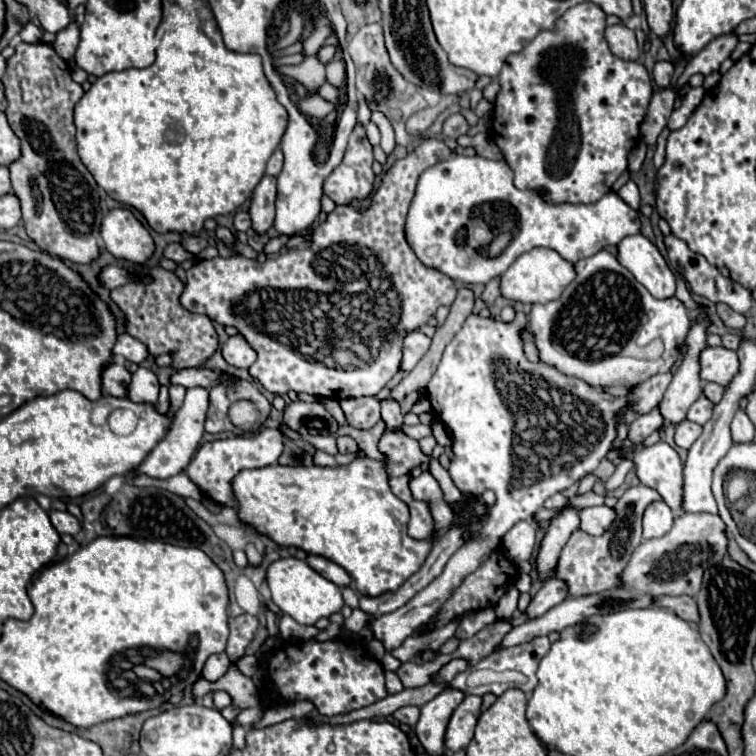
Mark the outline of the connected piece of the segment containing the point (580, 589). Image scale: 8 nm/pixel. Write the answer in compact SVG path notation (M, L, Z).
M637 485L625 491L623 497L617 501L617 521L599 537L587 535L585 531L577 529L567 545L561 551L559 565L555 577L559 581L565 581L569 587L571 597L583 597L583 595L595 595L613 587L623 585L623 571L629 565L629 559L633 551L641 545L643 529L641 529L641 515L645 507L653 501L659 501L661 495L655 489L649 489L647 485Z

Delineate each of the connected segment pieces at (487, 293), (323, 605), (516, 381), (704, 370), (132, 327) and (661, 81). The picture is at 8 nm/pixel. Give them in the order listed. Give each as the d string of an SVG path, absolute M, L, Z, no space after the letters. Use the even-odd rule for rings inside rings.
M495 277L493 281L489 281L489 283L485 285L485 291L483 291L481 297L487 301L487 305L493 305L493 301L499 297L499 283L501 283L501 279Z
M287 557L277 559L267 567L267 585L271 589L273 603L289 617L293 617L297 623L313 625L321 617L329 617L335 611L341 611L343 597L341 589L333 585L329 579L319 575L315 569L311 569L305 561Z
M519 311L511 323L469 315L463 329L445 347L437 373L427 385L433 411L453 435L451 447L455 459L449 467L453 483L461 491L475 495L481 495L483 489L493 489L497 501L477 537L467 541L447 561L441 577L397 611L373 621L373 633L387 651L399 647L427 623L463 579L491 557L497 545L501 545L503 535L515 523L531 519L547 497L593 473L611 449L617 427L621 423L629 425L639 415L657 407L669 387L671 373L661 373L635 385L625 395L613 395L577 377L561 375L543 361L533 363L523 351L521 333L525 325L527 317L523 311ZM541 415L549 415L549 421Z
M705 347L699 353L699 365L701 365L701 381L703 383L719 383L723 387L729 387L731 379L737 375L739 361L737 353L729 351L725 347Z
M141 267L141 269L153 277L153 283L145 285L131 281L111 291L111 299L127 315L127 333L145 343L153 357L173 353L175 367L195 367L203 363L217 349L217 333L211 325L211 319L183 309L179 297L185 285L173 271L167 271L163 267Z
M657 61L655 69L653 69L653 79L661 89L665 89L671 85L673 73L675 73L675 67L671 61Z

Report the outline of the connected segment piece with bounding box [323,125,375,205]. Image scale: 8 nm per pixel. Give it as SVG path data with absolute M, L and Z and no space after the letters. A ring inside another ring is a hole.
M355 125L343 163L327 177L323 191L337 205L349 205L351 199L365 201L375 189L373 147L367 141L365 127Z

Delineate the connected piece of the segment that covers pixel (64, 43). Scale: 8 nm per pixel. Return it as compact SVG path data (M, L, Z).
M71 21L65 29L61 29L61 31L57 33L57 39L55 39L53 47L57 49L57 53L59 53L67 63L73 63L77 43L79 43L79 23L77 23L77 21Z

